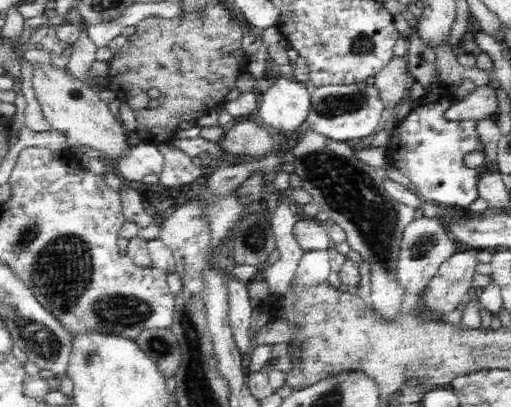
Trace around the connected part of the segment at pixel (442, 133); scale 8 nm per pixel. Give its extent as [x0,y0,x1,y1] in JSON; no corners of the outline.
[387,72,487,209]

